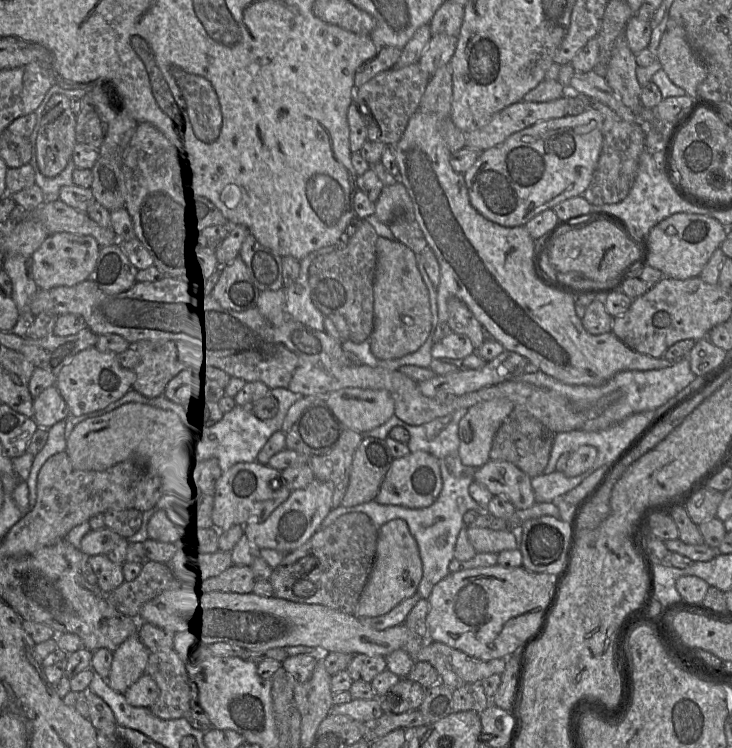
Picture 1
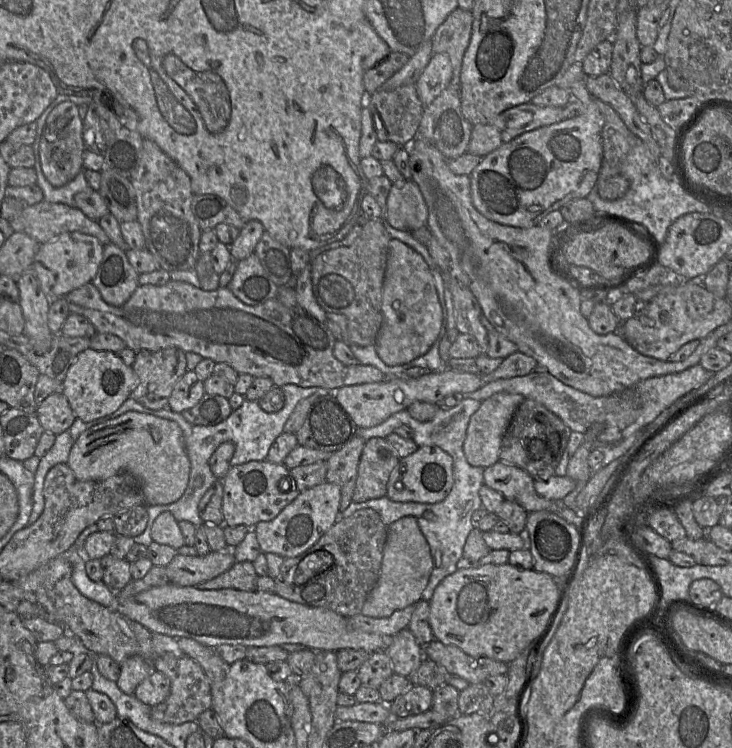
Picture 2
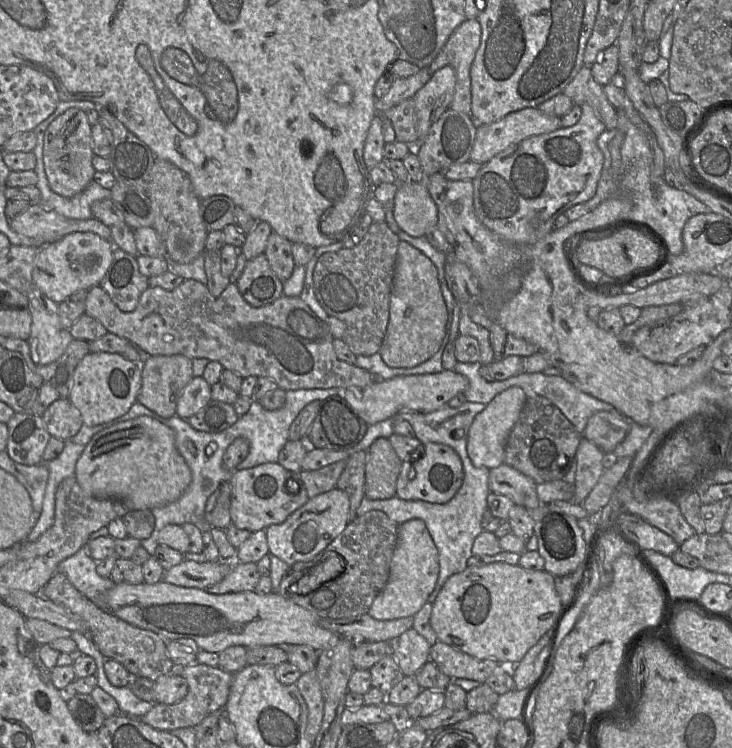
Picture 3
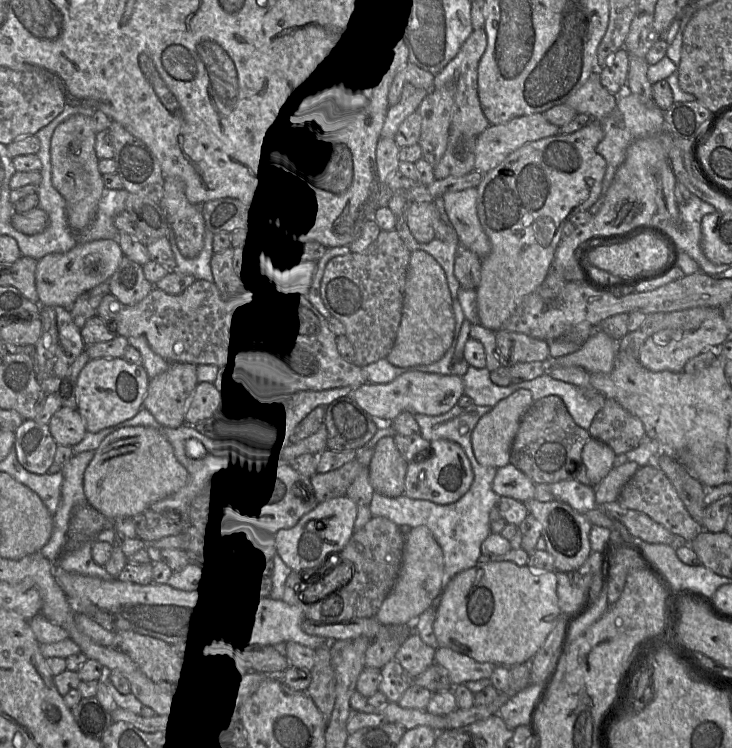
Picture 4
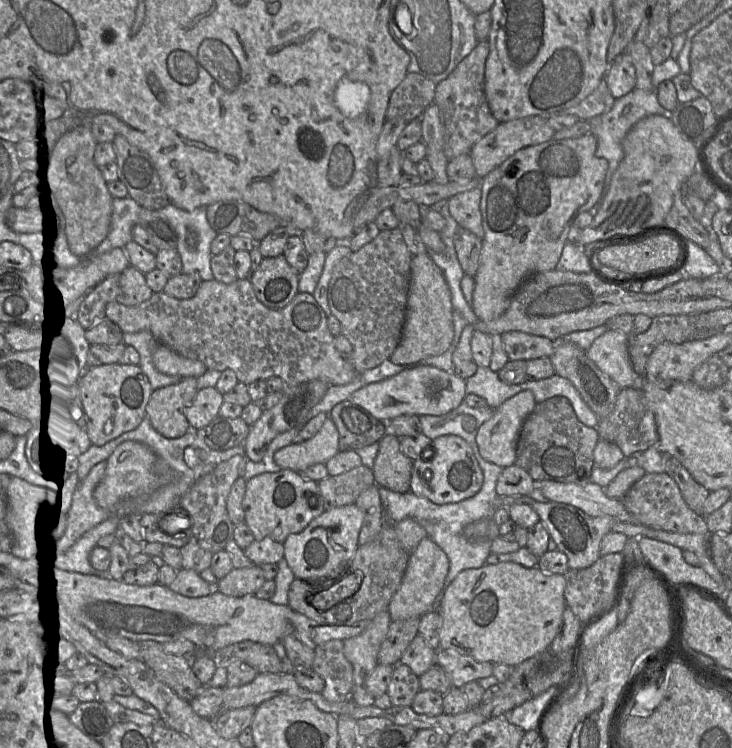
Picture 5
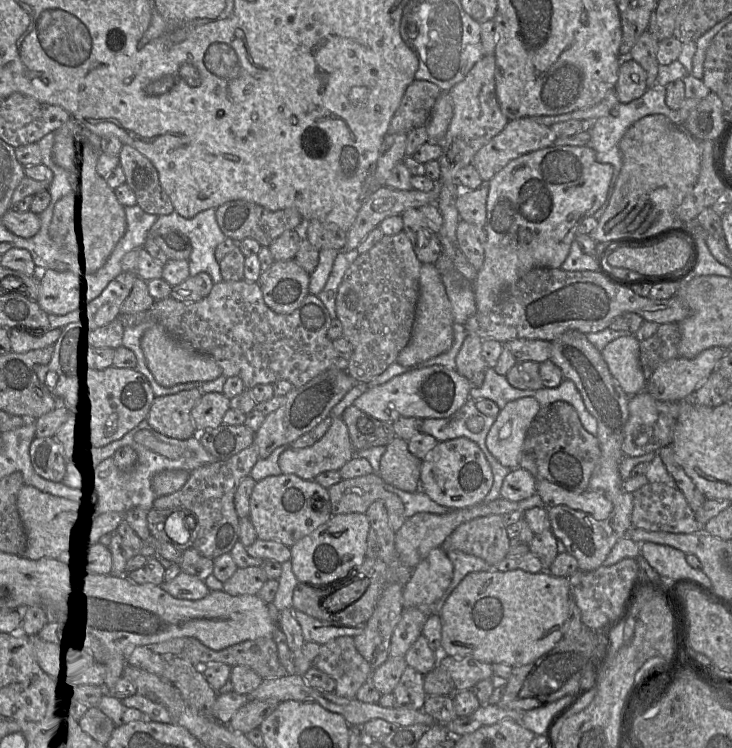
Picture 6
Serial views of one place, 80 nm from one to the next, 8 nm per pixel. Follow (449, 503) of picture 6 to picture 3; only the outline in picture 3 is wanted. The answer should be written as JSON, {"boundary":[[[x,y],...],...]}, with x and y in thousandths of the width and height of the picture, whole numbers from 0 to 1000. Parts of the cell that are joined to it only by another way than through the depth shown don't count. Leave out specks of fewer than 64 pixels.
{"boundary":[[[587,591],[579,594],[572,610],[549,618],[541,643],[541,664],[551,668],[578,668],[593,674],[608,674],[628,654],[633,636],[633,623],[626,607],[611,595]]]}

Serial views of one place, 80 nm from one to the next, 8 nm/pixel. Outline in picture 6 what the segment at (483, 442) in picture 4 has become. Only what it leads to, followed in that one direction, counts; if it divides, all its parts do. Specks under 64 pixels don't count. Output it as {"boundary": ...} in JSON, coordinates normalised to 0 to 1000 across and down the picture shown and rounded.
{"boundary":[[[713,531],[683,547],[663,592],[668,604],[690,624],[709,623],[713,596],[721,572],[738,547],[730,531]]]}

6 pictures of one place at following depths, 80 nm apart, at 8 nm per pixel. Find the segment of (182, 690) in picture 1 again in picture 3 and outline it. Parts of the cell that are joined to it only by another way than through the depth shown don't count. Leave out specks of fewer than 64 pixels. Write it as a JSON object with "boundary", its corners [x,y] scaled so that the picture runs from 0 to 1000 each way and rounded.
{"boundary":[[[280,884],[266,888],[239,892],[238,901],[250,905],[257,914],[255,929],[239,941],[210,941],[208,948],[190,960],[195,967],[219,976],[235,977],[245,973],[268,972],[283,957],[306,948],[317,913],[318,901],[290,890]]]}

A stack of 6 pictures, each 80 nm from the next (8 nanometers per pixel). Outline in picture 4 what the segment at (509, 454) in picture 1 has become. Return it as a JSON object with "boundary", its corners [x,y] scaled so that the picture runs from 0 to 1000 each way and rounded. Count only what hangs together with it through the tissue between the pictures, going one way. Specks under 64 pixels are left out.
{"boundary":[[[758,528],[746,529],[728,536],[714,555],[697,604],[697,620],[704,623],[731,647],[754,647],[768,642],[787,642],[805,647],[794,606],[799,592],[807,587],[803,575],[790,570],[779,553],[770,536]]]}

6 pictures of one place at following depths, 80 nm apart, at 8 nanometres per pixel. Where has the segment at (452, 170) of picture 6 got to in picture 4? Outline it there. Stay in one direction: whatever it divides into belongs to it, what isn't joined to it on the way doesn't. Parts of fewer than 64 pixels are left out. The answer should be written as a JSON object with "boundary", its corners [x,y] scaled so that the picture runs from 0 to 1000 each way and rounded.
{"boundary":[[[648,40],[633,57],[624,74],[600,99],[593,102],[590,120],[607,115],[619,118],[619,152],[615,172],[624,174],[637,182],[652,183],[671,167],[658,148],[652,115],[653,86],[663,70],[664,60],[663,40]]]}

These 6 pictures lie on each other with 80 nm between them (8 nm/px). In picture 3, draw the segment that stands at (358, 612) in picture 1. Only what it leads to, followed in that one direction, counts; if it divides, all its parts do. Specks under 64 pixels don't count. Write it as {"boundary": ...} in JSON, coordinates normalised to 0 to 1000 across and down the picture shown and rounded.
{"boundary":[[[563,694],[544,702],[531,774],[511,801],[501,821],[515,829],[564,825],[585,805],[594,787],[598,769],[598,735],[581,699],[574,694]]]}

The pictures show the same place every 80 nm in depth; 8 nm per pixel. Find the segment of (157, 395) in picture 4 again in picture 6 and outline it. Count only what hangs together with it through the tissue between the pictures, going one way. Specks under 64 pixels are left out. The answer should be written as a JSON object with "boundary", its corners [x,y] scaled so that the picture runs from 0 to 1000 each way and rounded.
{"boundary":[[[273,520],[213,531],[201,563],[209,574],[231,586],[255,588],[270,582],[261,551],[275,531]]]}

